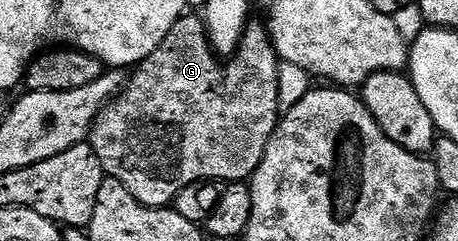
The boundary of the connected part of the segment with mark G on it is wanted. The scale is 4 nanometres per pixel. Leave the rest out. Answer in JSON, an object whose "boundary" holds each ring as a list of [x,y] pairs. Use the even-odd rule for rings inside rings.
{"boundary":[[[181,17],[175,28],[167,32],[163,44],[137,63],[125,89],[99,112],[87,139],[106,175],[119,180],[144,206],[172,207],[183,188],[208,178],[225,184],[252,179],[277,126],[263,103],[252,106],[245,102],[253,94],[253,73],[257,66],[273,68],[279,62],[268,29],[256,20],[250,21],[236,54],[224,62],[209,45],[204,21],[189,17]]]}

